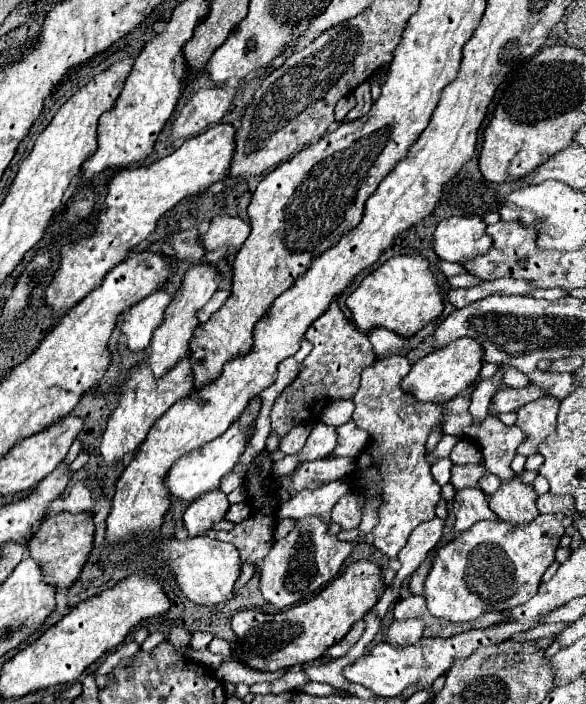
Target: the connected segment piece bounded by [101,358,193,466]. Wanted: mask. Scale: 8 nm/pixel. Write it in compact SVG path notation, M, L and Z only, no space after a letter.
M189 358L177 362L177 368L171 368L163 378L153 378L153 372L147 364L135 366L129 374L129 380L121 388L119 406L113 410L113 414L107 420L107 428L103 432L101 440L101 456L107 466L115 466L121 462L127 462L139 444L145 440L149 428L155 424L157 418L161 418L175 402L189 398L193 392L193 378L191 378L191 364Z

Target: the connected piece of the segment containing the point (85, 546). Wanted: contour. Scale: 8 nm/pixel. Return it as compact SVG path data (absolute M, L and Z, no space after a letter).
M59 512L41 524L37 534L31 536L33 540L29 540L29 550L31 550L31 558L35 558L41 564L43 578L47 584L65 588L79 578L87 554L91 552L93 534L95 534L95 522L93 522L93 514L89 512L81 512L81 514Z

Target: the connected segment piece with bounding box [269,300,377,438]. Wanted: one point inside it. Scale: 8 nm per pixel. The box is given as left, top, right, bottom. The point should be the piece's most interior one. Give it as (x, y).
(340, 351)

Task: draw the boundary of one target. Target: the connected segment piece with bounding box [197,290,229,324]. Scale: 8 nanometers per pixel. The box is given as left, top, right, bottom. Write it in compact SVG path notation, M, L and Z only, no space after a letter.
M219 290L219 292L215 292L215 294L211 296L211 300L197 312L197 318L201 320L201 324L207 322L207 320L225 304L227 298L229 298L229 290Z

